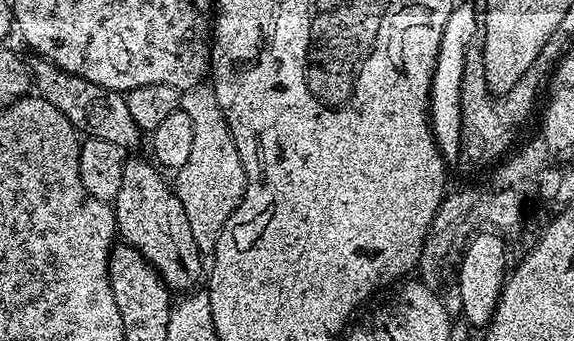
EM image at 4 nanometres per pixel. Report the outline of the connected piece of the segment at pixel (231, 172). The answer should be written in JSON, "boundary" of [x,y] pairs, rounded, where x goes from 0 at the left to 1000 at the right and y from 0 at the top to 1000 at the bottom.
{"boundary":[[[345,252],[317,270],[314,326],[333,343],[340,408],[326,487],[307,507],[305,560],[312,592],[319,592],[319,616],[326,616],[326,651],[333,651],[340,721],[354,745],[368,745],[382,710],[389,663],[395,663],[402,628],[413,622],[427,581],[427,490],[369,255]]]}

